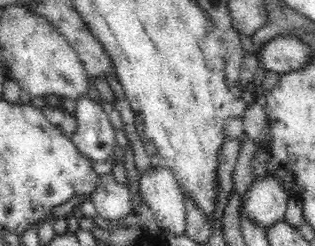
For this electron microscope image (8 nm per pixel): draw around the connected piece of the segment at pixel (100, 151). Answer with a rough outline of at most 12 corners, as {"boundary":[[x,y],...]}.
{"boundary":[[78,97],[74,145],[91,161],[110,160],[117,141],[98,102]]}

